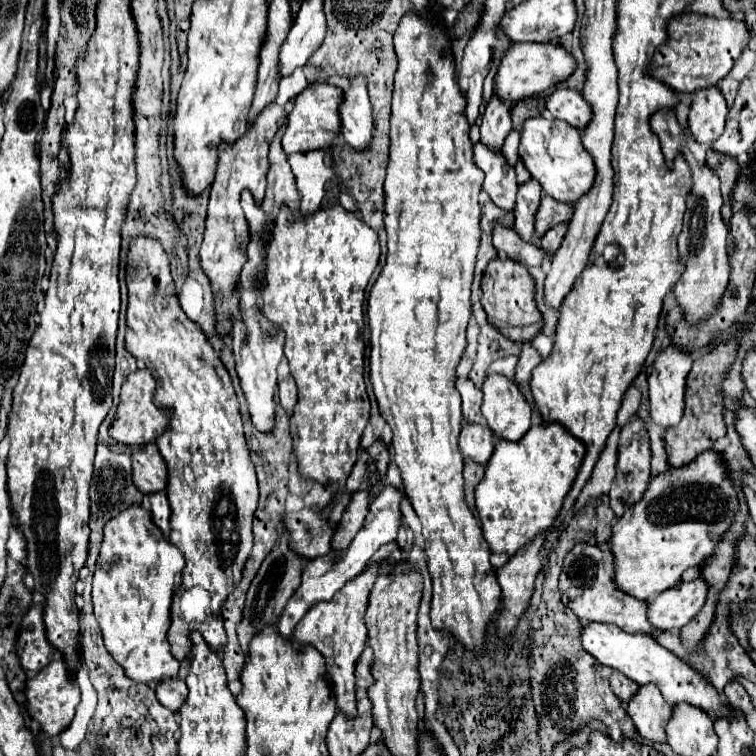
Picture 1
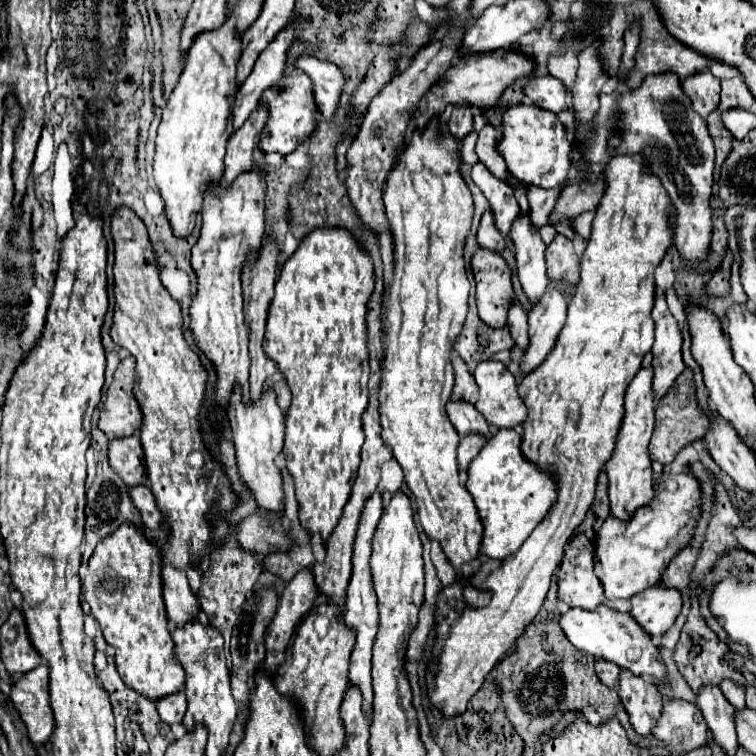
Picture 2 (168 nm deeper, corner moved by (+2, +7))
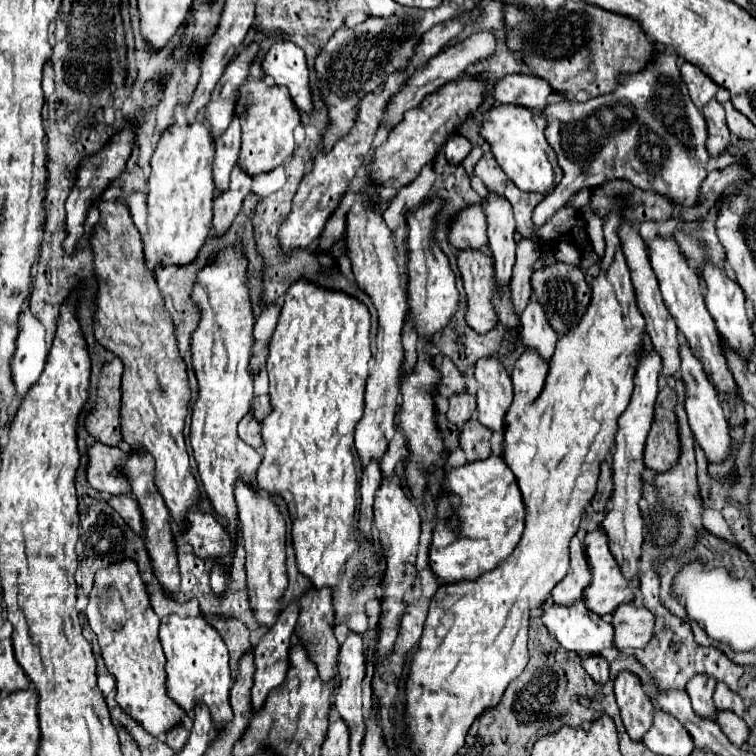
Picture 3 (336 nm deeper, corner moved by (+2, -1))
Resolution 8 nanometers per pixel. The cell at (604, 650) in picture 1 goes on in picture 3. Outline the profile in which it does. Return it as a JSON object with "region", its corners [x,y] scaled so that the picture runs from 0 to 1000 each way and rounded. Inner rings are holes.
{"region":[[[770,794],[754,802],[717,799],[717,823],[725,831],[728,841],[733,841],[749,860],[765,862],[765,865],[794,865],[796,857],[810,857],[810,825],[799,823],[791,812],[780,810]]]}

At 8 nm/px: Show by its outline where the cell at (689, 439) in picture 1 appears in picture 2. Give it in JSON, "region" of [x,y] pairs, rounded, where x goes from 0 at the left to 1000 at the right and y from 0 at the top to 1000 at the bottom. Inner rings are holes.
{"region":[[[907,487],[894,500],[894,505],[892,505],[889,516],[884,519],[884,524],[878,524],[868,534],[868,563],[865,563],[865,577],[860,582],[860,606],[878,614],[878,616],[886,614],[905,590],[910,590],[918,582],[931,579],[937,566],[939,566],[939,556],[926,542],[926,534],[923,534],[923,526],[921,526],[918,495],[915,495],[913,487]]]}

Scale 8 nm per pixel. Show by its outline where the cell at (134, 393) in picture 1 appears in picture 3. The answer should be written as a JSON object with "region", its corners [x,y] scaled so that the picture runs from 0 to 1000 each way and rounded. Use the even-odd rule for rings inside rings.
{"region":[[[151,474],[135,484],[127,532],[111,556],[114,569],[130,585],[143,590],[161,590],[161,569],[159,569],[159,548],[156,548],[159,503],[161,503],[161,479]]]}

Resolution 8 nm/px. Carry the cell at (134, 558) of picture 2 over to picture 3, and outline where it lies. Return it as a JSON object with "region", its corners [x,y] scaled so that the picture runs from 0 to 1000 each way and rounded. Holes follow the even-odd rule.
{"region":[[[161,741],[138,754],[130,754],[114,804],[114,817],[130,841],[140,884],[153,897],[156,934],[196,971],[209,976],[222,968],[217,976],[220,984],[230,989],[230,995],[238,995],[249,979],[249,966],[243,960],[235,963],[243,950],[243,939],[220,918],[217,862],[209,849],[212,817],[198,804],[193,772],[183,759],[180,743]]]}

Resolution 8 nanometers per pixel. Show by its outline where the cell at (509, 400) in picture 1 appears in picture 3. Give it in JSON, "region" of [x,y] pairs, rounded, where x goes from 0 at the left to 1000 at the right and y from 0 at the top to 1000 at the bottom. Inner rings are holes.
{"region":[[[653,471],[632,476],[627,500],[632,505],[632,556],[651,571],[664,571],[669,542],[677,534],[677,505],[667,481]]]}

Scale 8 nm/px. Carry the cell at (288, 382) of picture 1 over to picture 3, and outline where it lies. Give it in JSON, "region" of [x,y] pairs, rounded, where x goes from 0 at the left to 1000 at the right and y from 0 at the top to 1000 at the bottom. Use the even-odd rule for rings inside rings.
{"region":[[[354,521],[339,524],[333,529],[333,548],[336,548],[336,553],[339,556],[347,556],[354,545],[357,545],[357,526],[354,526]]]}

